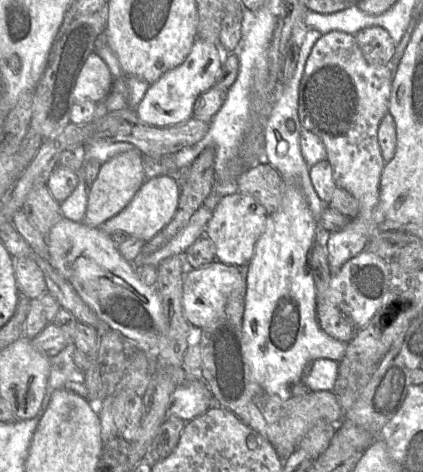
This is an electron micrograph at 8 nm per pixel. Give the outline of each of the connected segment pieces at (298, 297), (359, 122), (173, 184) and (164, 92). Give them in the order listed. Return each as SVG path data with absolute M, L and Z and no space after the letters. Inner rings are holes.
M285 182L285 187L282 195L282 200L279 208L272 214L267 215L266 226L264 232L259 237L253 257L246 265L246 295L245 309L243 314L242 324L242 352L246 364L249 367L250 373L256 382L268 393L276 395L281 400L288 400L292 396L292 387L300 382L305 366L319 358L327 358L334 361L339 361L345 354L347 343L341 342L332 338L321 330L316 316L316 292L315 282L309 265L309 255L316 245L320 245L320 236L317 232L318 222L314 219L307 201L301 190L290 183Z
M331 31L323 34L314 44L299 85L298 116L303 129L316 134L323 142L327 158L333 168L333 178L337 186L347 190L359 203L359 212L340 231L330 232L327 239L327 258L332 273L355 257L366 246L374 232L380 233L378 225L385 219L379 209L380 178L386 164L378 142L378 128L389 111L393 73L389 65L369 64L353 34Z
M167 175L157 176L146 179L129 204L118 214L104 222L99 228L112 236L115 231L124 231L126 234L148 241L160 232L173 218L179 200L179 184L177 181Z
M197 38L184 61L163 74L147 89L136 107L139 120L151 126L168 127L180 124L193 116L193 108L198 97L213 87L222 64L219 44Z

